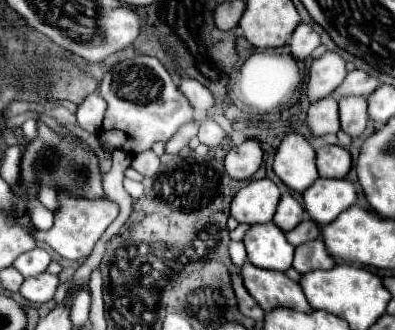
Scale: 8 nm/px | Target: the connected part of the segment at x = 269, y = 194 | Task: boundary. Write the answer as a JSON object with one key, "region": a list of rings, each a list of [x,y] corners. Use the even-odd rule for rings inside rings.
{"region":[[[253,180],[235,194],[231,202],[231,216],[247,224],[267,224],[273,220],[279,198],[281,190],[273,180]]]}

